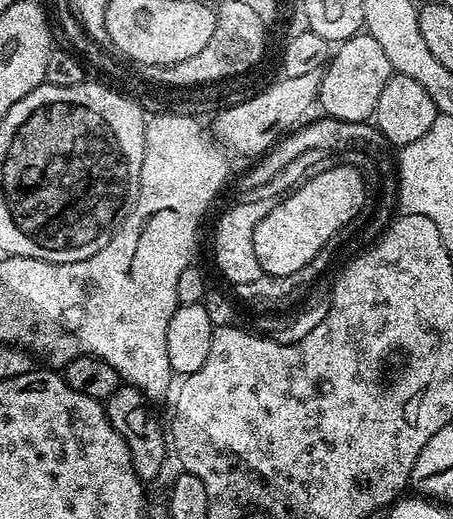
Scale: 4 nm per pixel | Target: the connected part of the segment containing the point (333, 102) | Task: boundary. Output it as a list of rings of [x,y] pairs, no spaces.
[[[359,34],[341,41],[333,49],[332,55],[322,72],[322,81],[318,91],[319,109],[332,119],[348,123],[369,121],[376,110],[376,102],[392,75],[392,69],[384,50],[377,44],[376,38],[368,34]]]

